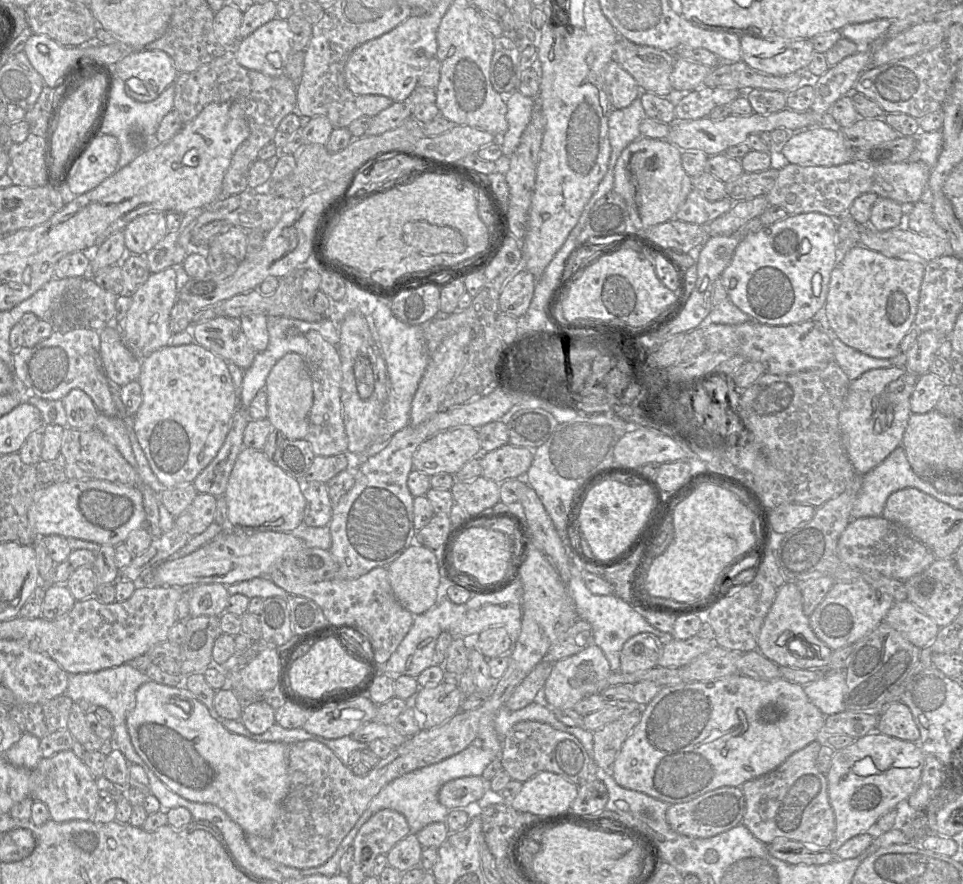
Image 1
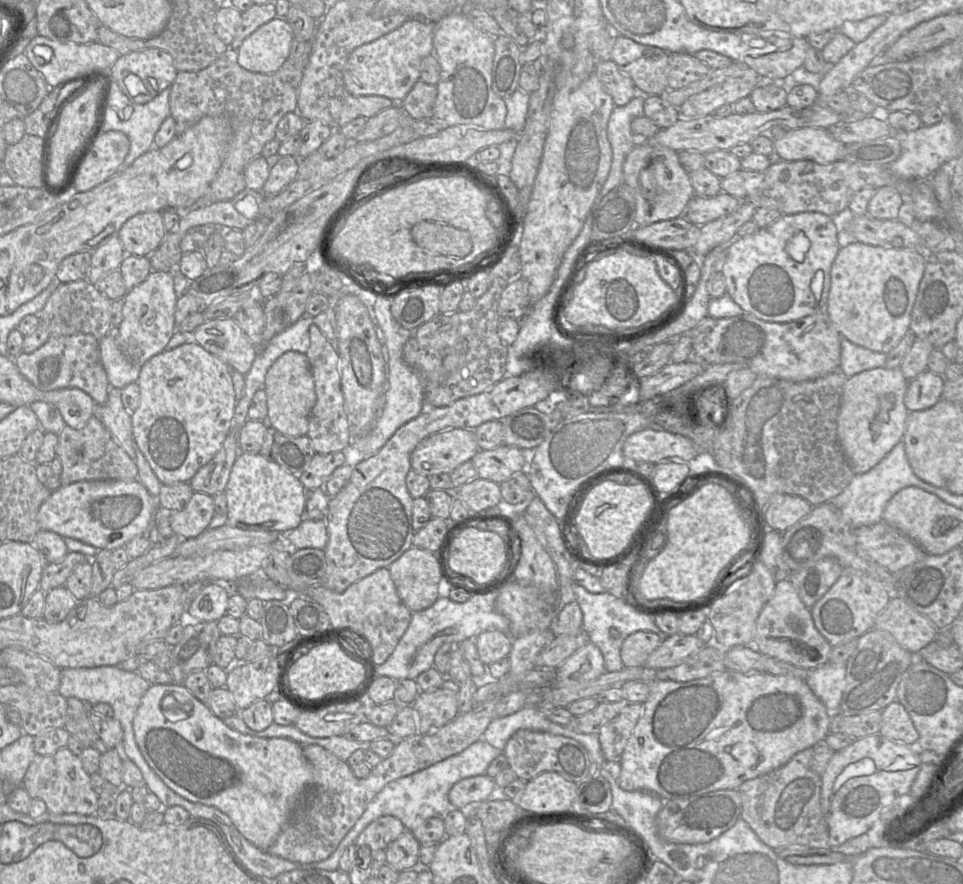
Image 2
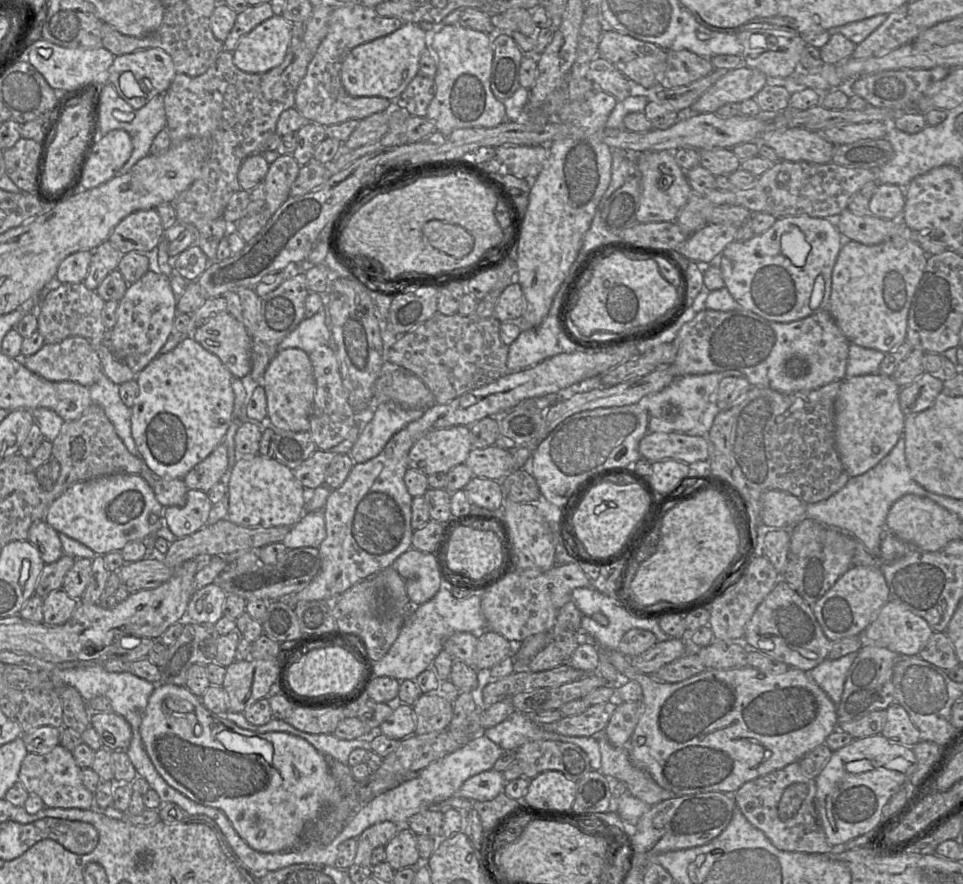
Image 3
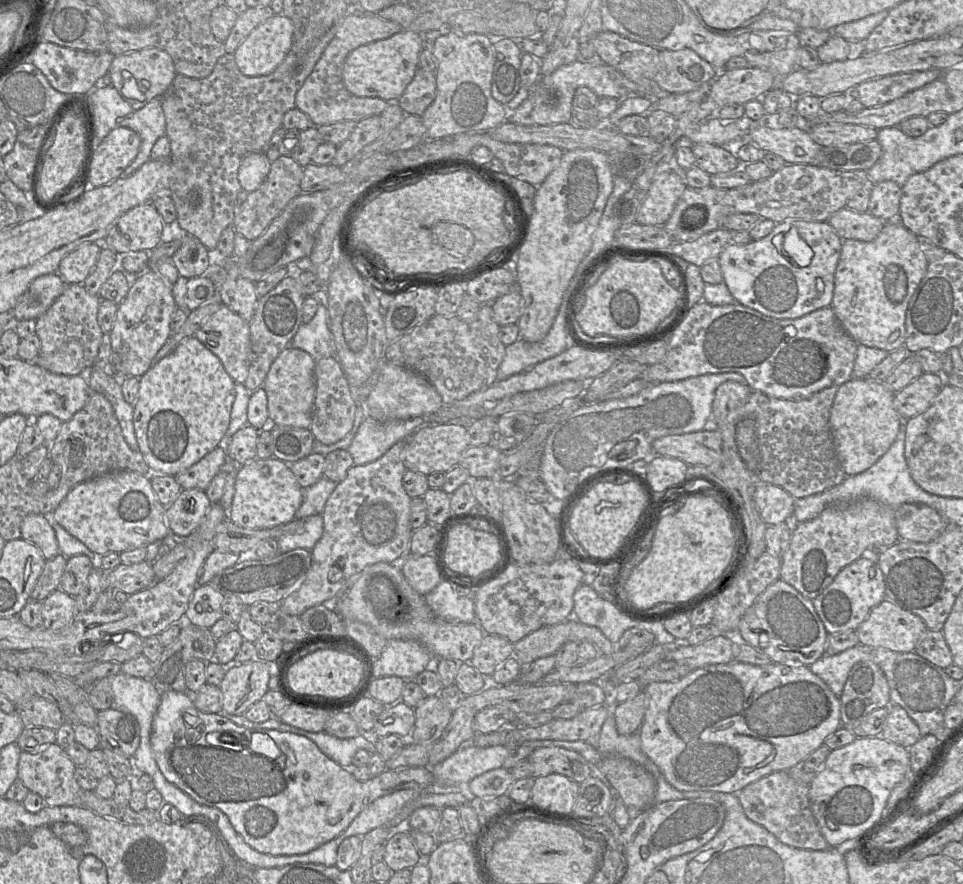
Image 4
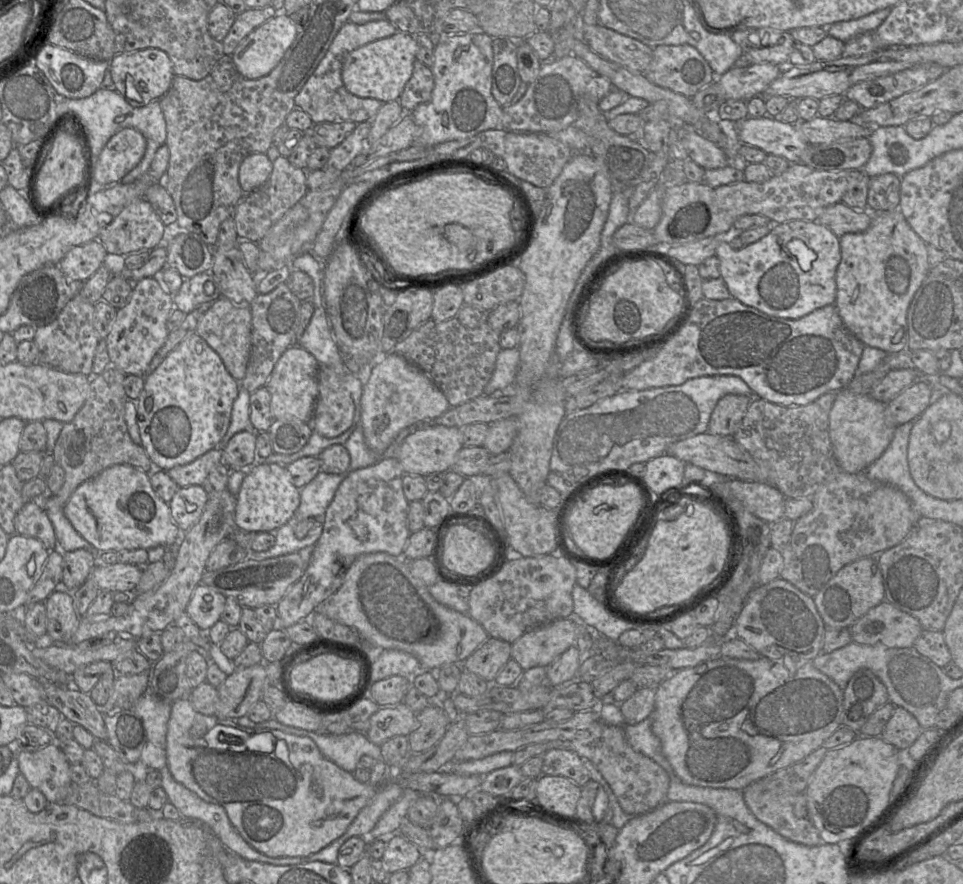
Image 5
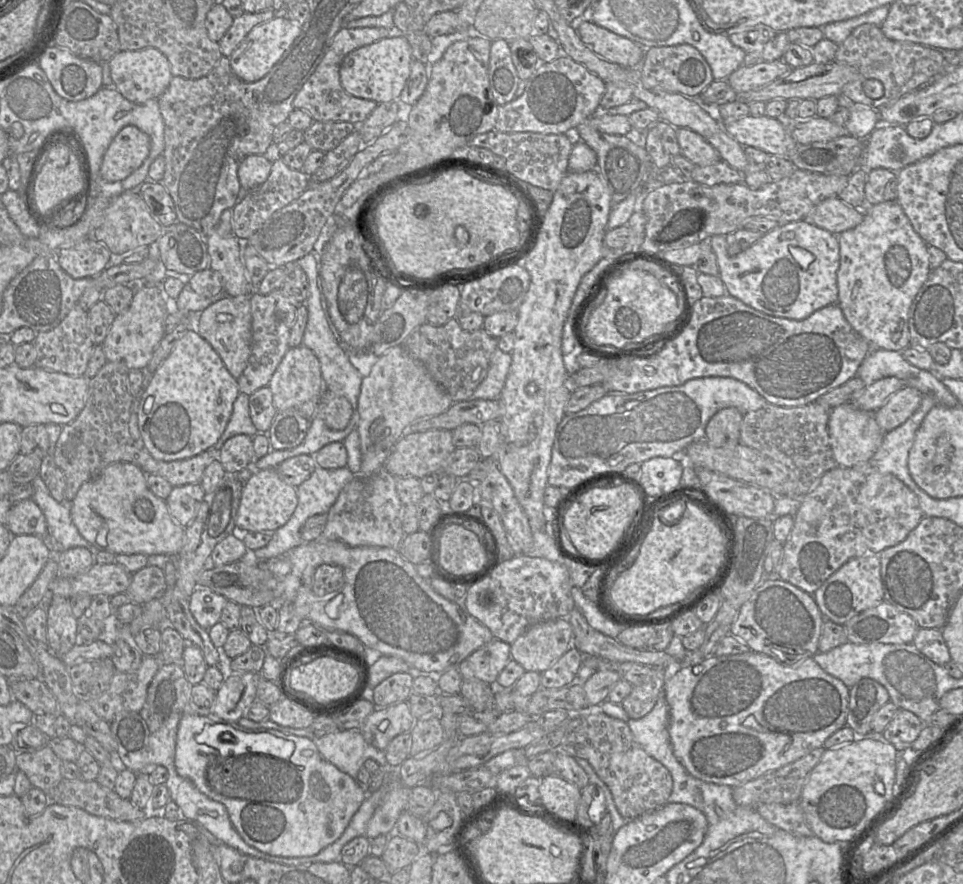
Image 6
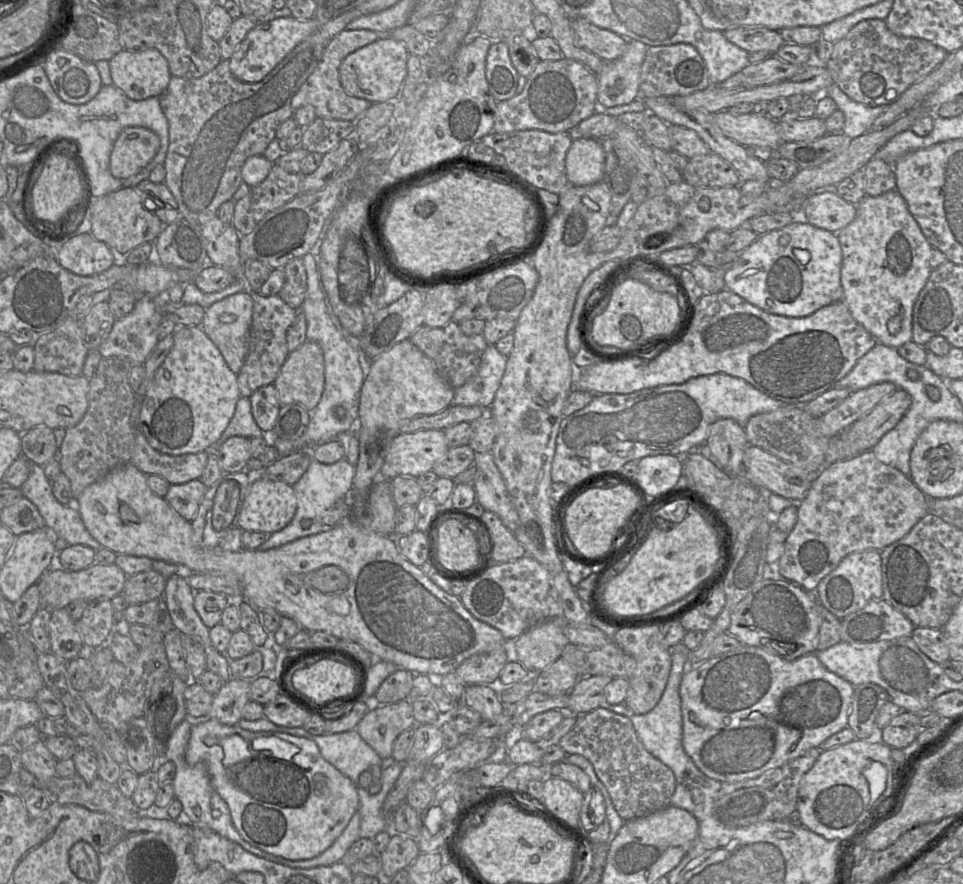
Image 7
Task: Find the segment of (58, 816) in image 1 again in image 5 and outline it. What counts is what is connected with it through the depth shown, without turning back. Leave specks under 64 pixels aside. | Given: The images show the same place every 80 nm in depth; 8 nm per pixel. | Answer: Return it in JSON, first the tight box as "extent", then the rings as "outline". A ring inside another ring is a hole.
{"extent":[16,742,72,803],"outline":[[[52,742],[35,752],[16,751],[20,773],[33,789],[39,790],[48,803],[62,803],[72,784],[71,763]]]}

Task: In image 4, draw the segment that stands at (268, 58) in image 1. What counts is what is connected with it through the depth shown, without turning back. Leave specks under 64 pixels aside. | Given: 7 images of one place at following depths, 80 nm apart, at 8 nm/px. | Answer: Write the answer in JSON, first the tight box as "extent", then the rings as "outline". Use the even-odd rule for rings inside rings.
{"extent":[233,14,293,77],"outline":[[[274,14],[257,26],[233,53],[240,72],[247,77],[272,73],[282,63],[293,44],[291,19]]]}

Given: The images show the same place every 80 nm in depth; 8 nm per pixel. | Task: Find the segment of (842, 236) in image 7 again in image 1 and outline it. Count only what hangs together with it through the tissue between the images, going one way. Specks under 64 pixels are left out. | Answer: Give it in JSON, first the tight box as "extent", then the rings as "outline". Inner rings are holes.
{"extent":[825,244,924,359],"outline":[[[861,244],[840,256],[825,302],[826,326],[844,344],[874,358],[891,359],[914,324],[924,261],[887,257]]]}

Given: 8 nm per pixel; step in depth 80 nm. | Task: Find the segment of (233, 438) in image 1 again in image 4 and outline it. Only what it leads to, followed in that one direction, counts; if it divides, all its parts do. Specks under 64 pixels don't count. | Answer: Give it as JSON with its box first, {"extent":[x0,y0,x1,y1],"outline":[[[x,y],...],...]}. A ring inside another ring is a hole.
{"extent":[175,447,226,491],"outline":[[[216,447],[197,463],[175,475],[182,489],[199,488],[205,491],[217,473],[226,466],[226,452]]]}

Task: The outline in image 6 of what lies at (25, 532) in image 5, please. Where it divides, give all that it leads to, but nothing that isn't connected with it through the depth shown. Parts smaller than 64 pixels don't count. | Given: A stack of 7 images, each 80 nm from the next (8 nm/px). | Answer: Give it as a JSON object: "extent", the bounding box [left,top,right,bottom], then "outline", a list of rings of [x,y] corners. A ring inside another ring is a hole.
{"extent":[7,499,48,537],"outline":[[[32,499],[20,501],[8,513],[7,528],[12,535],[46,537],[48,525],[40,507]]]}

